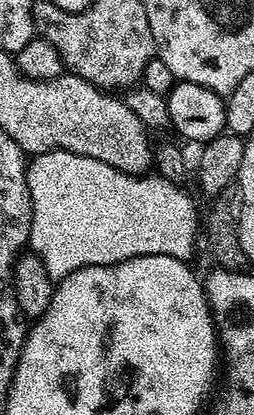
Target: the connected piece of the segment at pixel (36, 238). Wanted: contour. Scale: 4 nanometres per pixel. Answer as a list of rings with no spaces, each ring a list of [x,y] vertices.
[[[43,152],[35,155],[29,161],[26,170],[26,181],[28,182],[28,194],[30,195],[30,205],[32,206],[32,222],[30,223],[30,243],[29,251],[37,256],[44,266],[44,270],[54,282],[62,280],[68,274],[72,274],[81,268],[88,266],[108,266],[109,264],[119,264],[125,260],[131,260],[137,256],[151,256],[152,254],[164,254],[177,260],[189,261],[190,255],[194,252],[194,235],[200,232],[200,208],[194,205],[194,200],[185,192],[186,188],[166,181],[157,174],[143,174],[141,176],[130,176],[127,172],[116,170],[96,158],[88,158],[80,154],[71,152]]]

